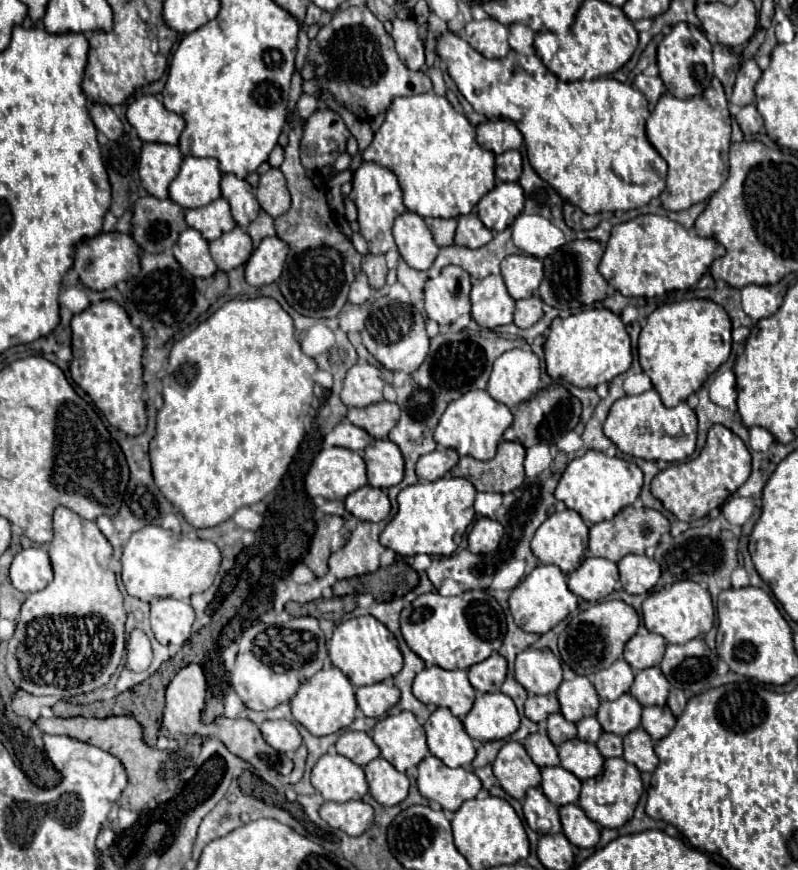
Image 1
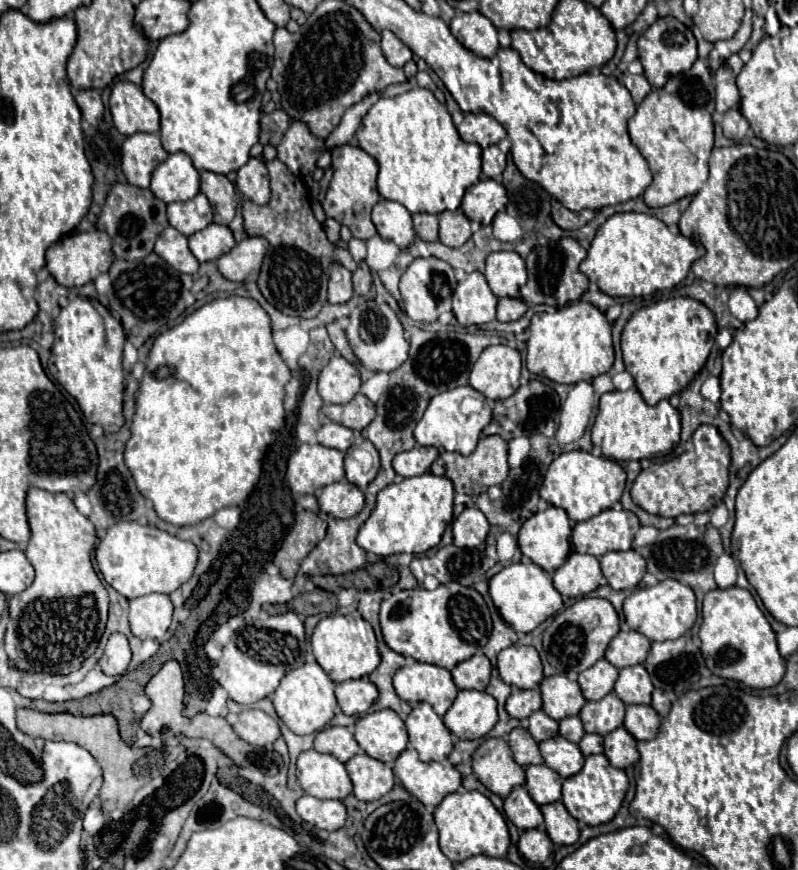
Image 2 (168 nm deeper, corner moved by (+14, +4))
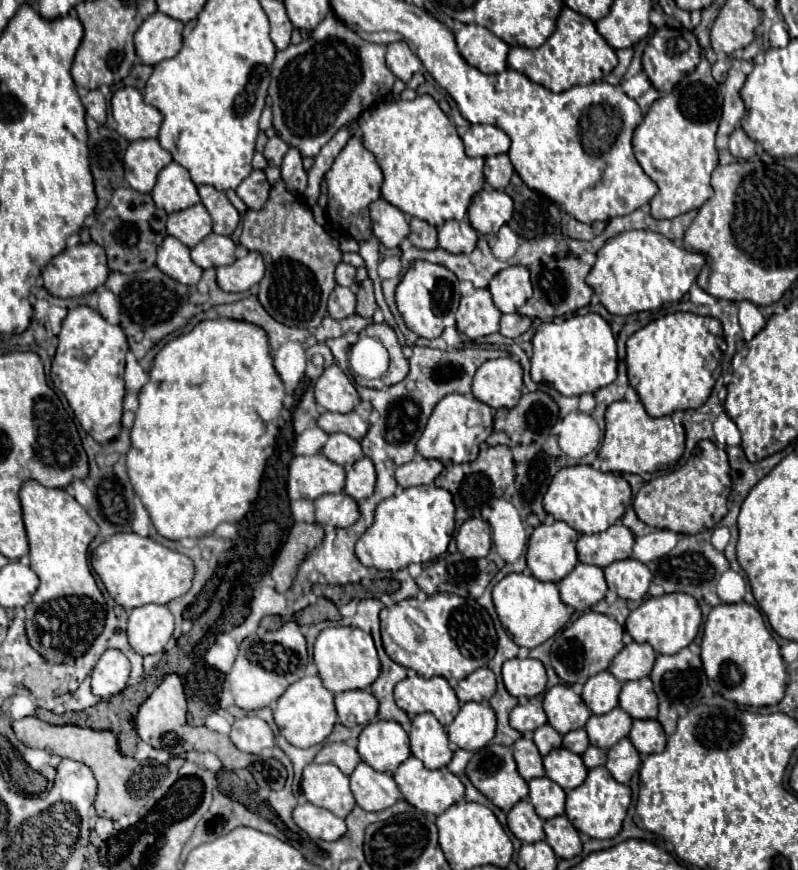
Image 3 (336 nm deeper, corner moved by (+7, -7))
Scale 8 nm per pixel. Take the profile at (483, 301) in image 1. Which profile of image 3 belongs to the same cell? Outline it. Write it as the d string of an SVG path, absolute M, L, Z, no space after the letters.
M484 288L476 290L472 296L462 296L456 312L456 328L470 340L498 332L502 312L494 306L492 294Z

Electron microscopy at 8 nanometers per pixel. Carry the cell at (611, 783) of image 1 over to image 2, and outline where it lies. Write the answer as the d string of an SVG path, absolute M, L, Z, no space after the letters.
M589 755L585 759L583 769L577 775L571 775L563 783L563 803L567 811L577 819L587 825L601 825L607 823L615 817L615 813L621 807L621 801L627 793L629 779L623 769L613 767L605 755Z

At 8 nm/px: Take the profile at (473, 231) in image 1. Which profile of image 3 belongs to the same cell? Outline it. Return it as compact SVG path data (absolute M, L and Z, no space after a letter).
M452 220L438 228L438 246L452 254L470 254L476 248L476 230L468 220Z

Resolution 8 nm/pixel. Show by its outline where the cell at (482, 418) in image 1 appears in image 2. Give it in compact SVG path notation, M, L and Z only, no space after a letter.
M455 387L445 393L435 395L429 401L429 407L423 415L423 419L415 427L415 439L419 445L431 445L431 447L443 447L445 451L457 451L461 455L469 455L475 451L477 441L481 437L481 431L491 421L491 407L487 403L487 397L475 391L473 387Z

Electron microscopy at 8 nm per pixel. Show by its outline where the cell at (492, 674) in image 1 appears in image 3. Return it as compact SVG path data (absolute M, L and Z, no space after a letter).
M480 668L472 672L470 676L458 680L456 684L456 696L460 702L482 702L488 704L492 694L496 692L496 676L490 668Z

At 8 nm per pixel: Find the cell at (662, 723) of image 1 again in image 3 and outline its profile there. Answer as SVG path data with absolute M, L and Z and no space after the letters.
M634 720L628 738L634 748L644 756L662 752L666 746L666 734L658 720Z

